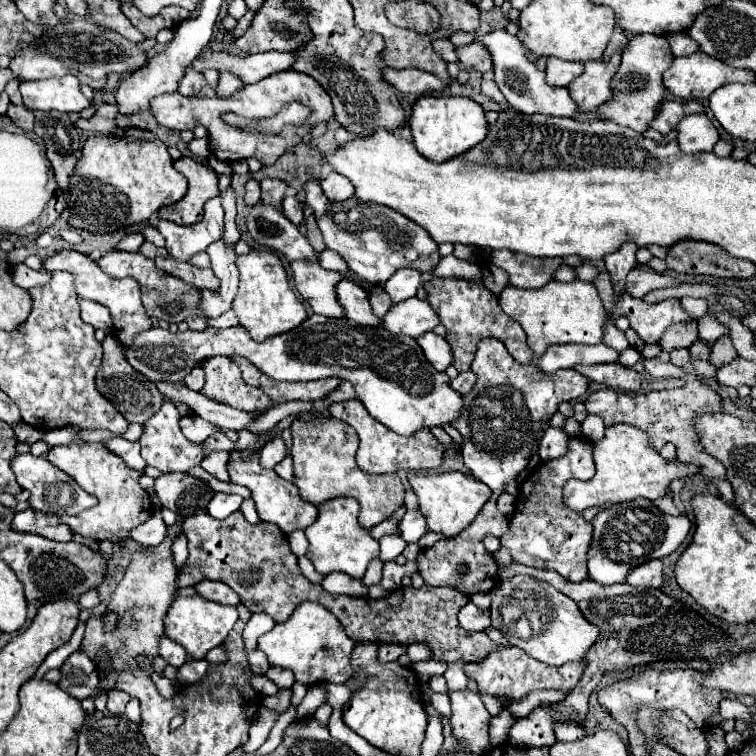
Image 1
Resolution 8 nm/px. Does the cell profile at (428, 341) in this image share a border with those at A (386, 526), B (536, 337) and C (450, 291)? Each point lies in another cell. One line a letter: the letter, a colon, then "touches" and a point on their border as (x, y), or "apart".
A: apart
B: apart
C: touches (450, 349)

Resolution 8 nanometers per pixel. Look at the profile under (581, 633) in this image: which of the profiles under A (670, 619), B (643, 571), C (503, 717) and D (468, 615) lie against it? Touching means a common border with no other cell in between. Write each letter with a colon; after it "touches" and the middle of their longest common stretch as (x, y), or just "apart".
A: touches (568, 597)
B: apart
C: apart
D: touches (490, 617)

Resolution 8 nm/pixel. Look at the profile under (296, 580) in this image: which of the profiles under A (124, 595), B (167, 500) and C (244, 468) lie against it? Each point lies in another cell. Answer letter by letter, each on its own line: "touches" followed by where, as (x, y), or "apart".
A: touches (182, 526)
B: touches (195, 513)
C: touches (276, 525)

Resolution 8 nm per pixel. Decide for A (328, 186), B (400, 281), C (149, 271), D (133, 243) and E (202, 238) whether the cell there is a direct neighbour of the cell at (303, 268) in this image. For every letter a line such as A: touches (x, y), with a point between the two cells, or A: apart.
A: apart
B: apart
C: apart
D: apart
E: apart

